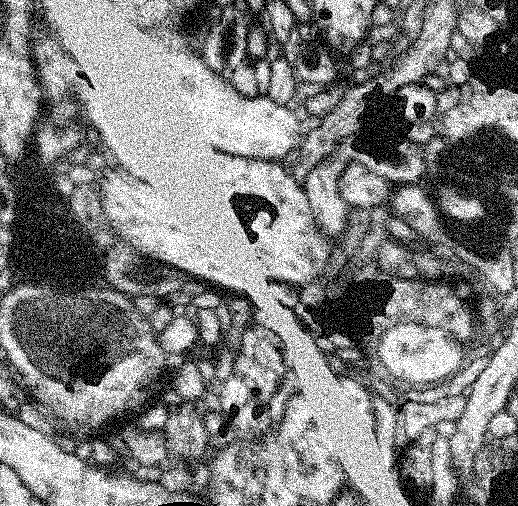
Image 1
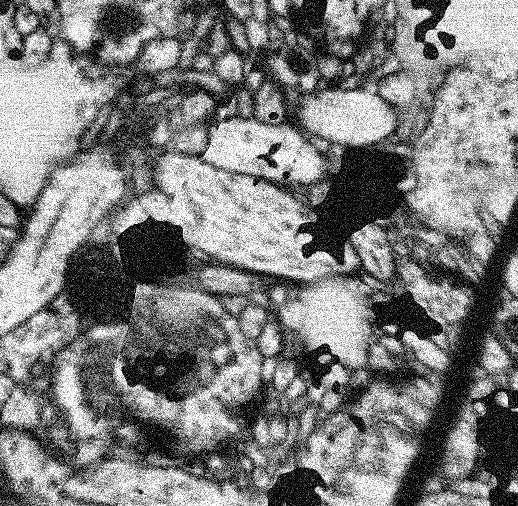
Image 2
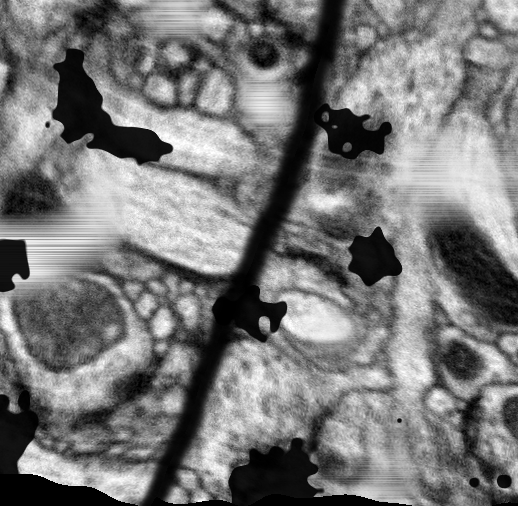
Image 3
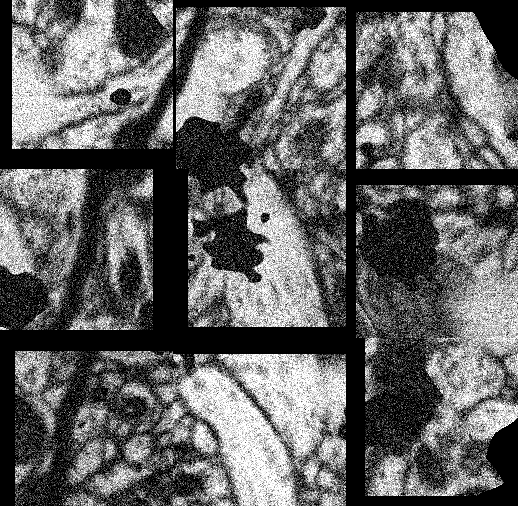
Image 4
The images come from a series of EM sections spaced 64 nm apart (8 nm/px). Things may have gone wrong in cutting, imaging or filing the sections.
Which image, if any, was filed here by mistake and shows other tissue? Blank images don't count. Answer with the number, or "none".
none

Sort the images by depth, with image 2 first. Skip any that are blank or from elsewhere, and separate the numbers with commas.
2, 3, 1, 4

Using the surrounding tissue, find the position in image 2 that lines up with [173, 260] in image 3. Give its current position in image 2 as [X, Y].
[274, 269]

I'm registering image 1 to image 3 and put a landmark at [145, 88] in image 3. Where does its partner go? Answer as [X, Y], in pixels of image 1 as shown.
[233, 80]

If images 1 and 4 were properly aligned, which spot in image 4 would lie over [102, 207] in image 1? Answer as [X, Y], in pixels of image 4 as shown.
[329, 439]

